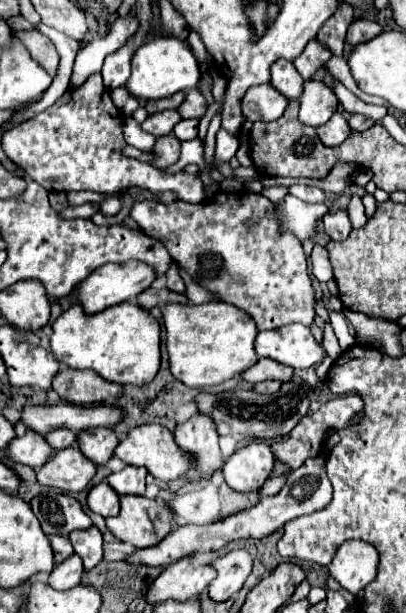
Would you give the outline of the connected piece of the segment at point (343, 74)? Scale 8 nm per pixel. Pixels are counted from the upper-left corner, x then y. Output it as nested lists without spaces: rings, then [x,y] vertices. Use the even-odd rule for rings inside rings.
[[[333,57],[333,59],[329,61],[329,73],[331,73],[331,77],[335,77],[337,81],[341,81],[351,93],[355,93],[361,101],[365,101],[365,103],[373,103],[373,105],[385,105],[385,101],[383,101],[381,97],[367,95],[367,93],[363,93],[363,91],[357,87],[355,79],[353,79],[351,73],[349,73],[349,67],[347,67],[345,57]]]

